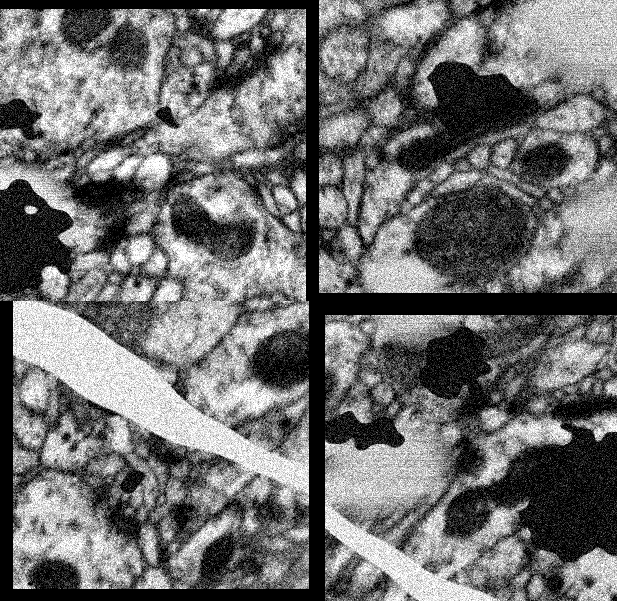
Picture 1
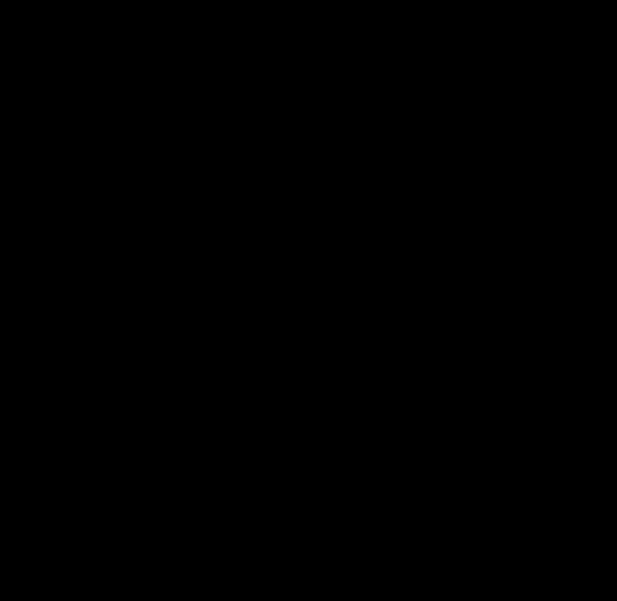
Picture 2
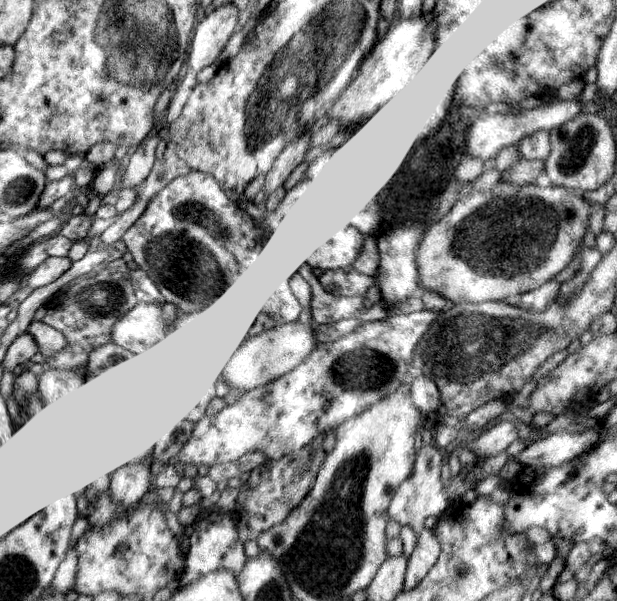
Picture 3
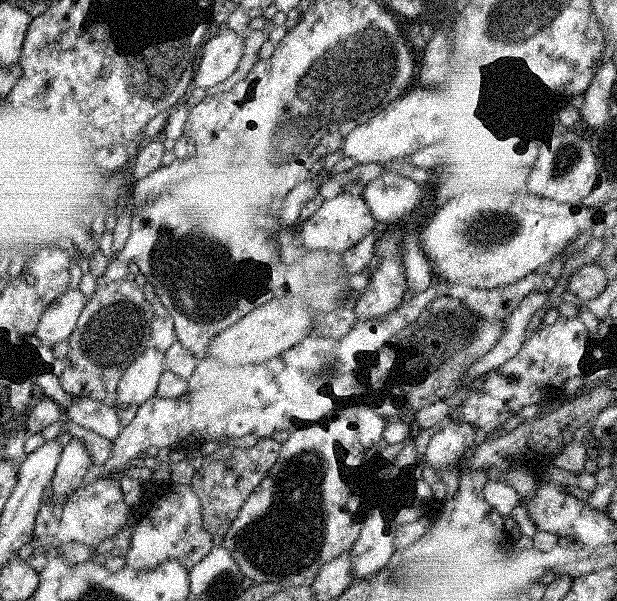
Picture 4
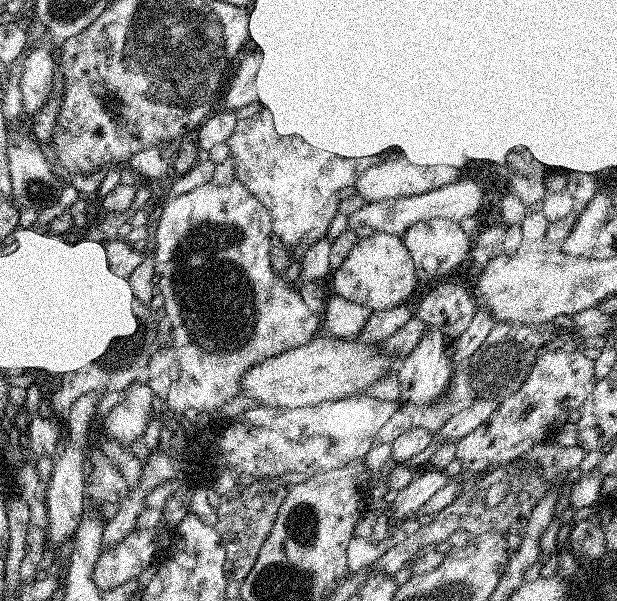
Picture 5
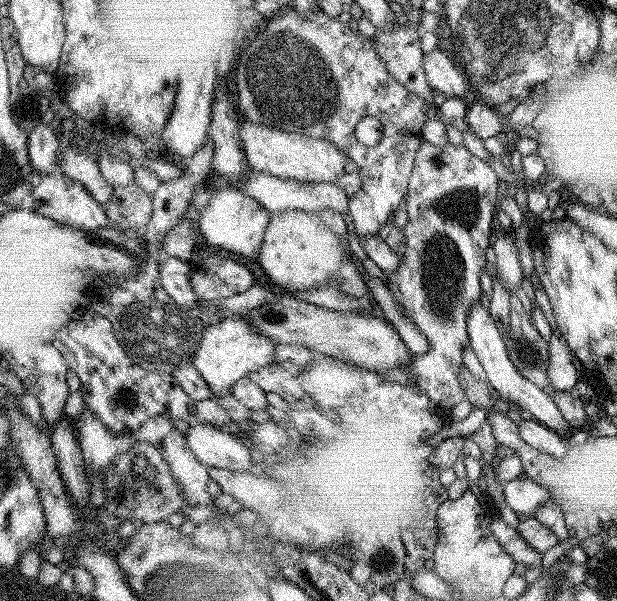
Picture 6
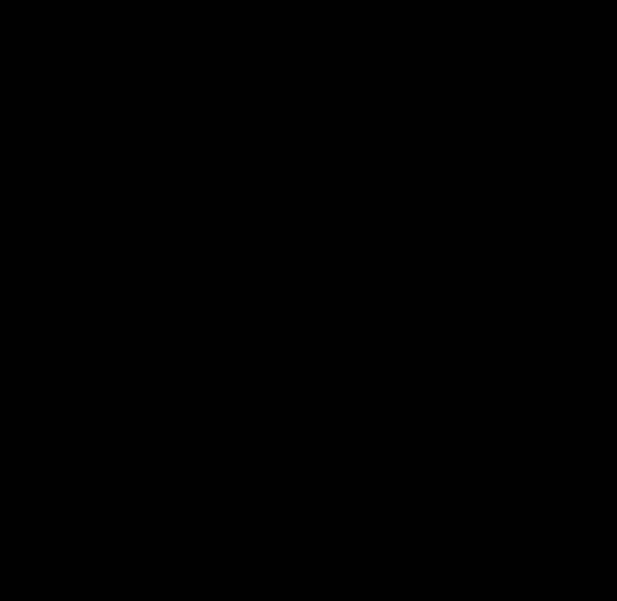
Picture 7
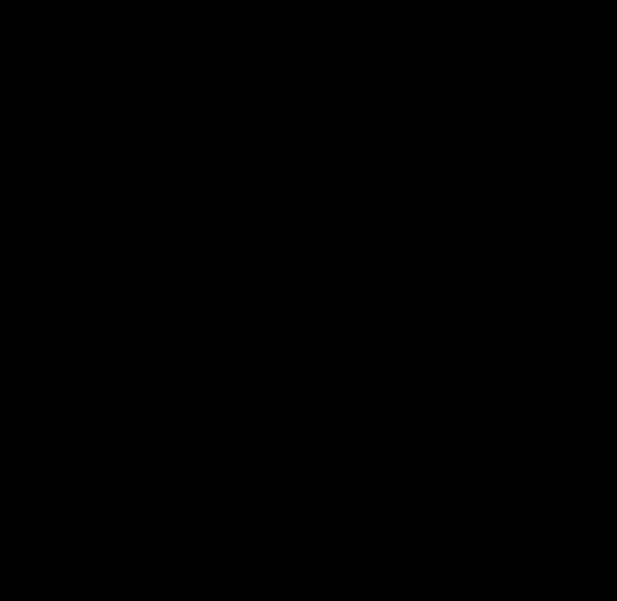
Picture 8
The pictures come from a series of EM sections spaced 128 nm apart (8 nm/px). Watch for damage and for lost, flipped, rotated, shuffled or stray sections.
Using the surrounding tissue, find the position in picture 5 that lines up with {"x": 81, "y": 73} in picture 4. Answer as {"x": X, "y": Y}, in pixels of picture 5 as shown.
{"x": 117, "y": 88}

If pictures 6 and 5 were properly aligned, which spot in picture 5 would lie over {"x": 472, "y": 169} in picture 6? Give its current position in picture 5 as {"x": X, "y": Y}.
{"x": 189, "y": 197}

